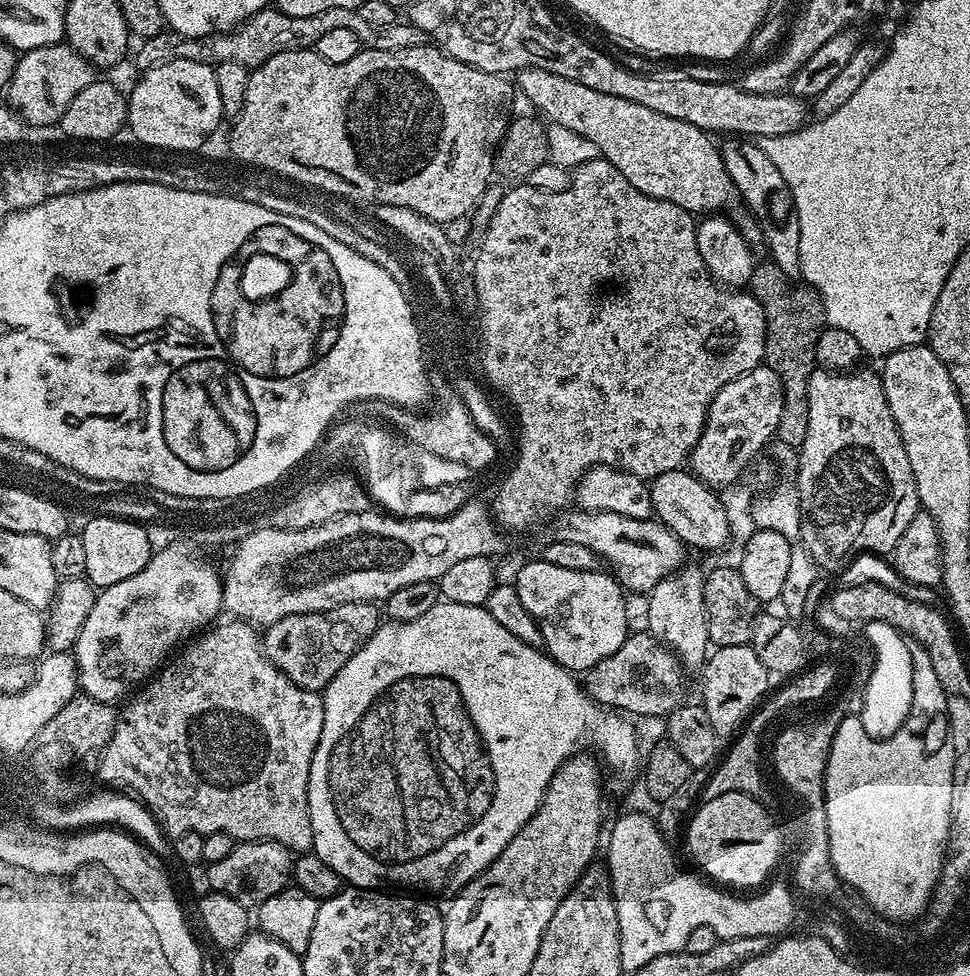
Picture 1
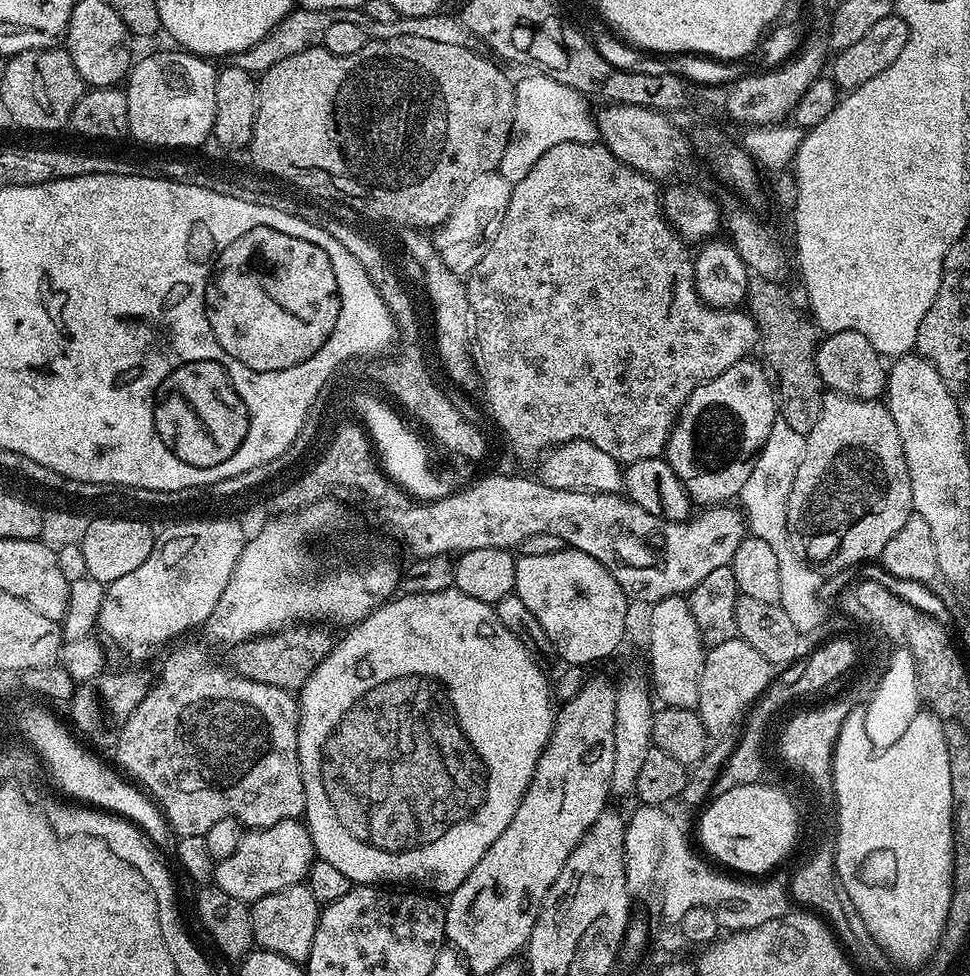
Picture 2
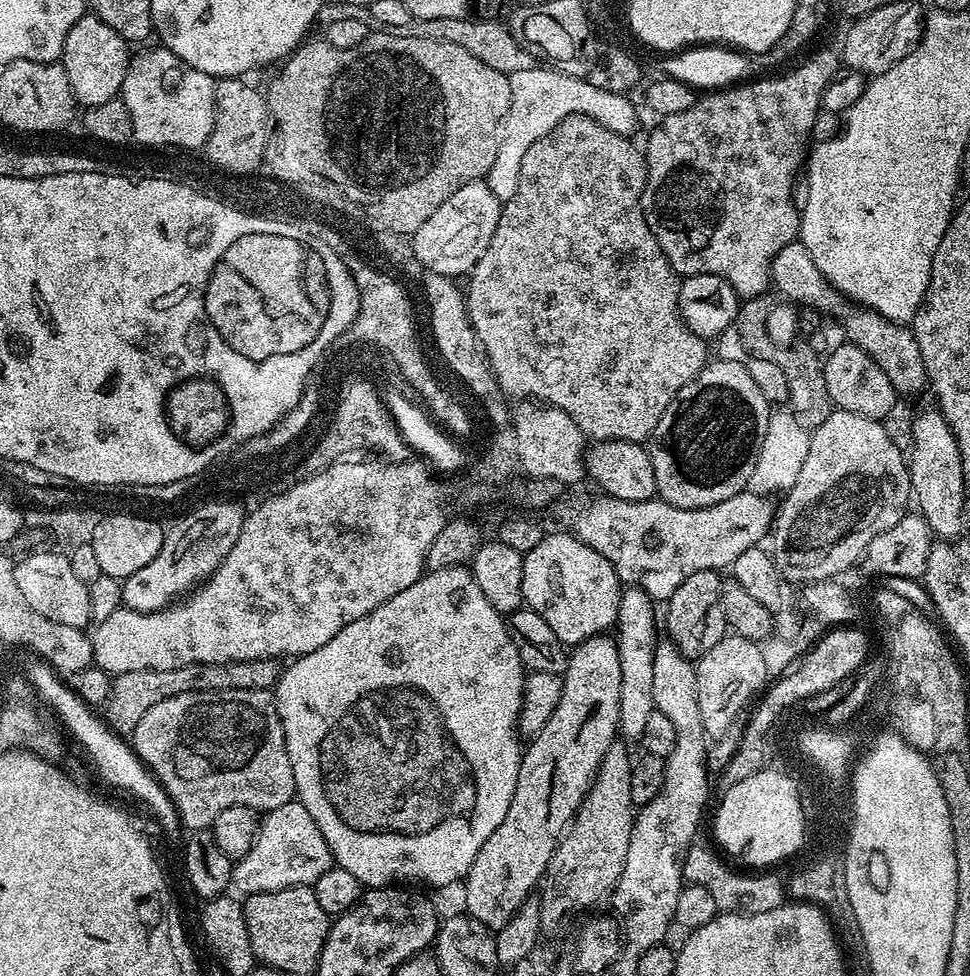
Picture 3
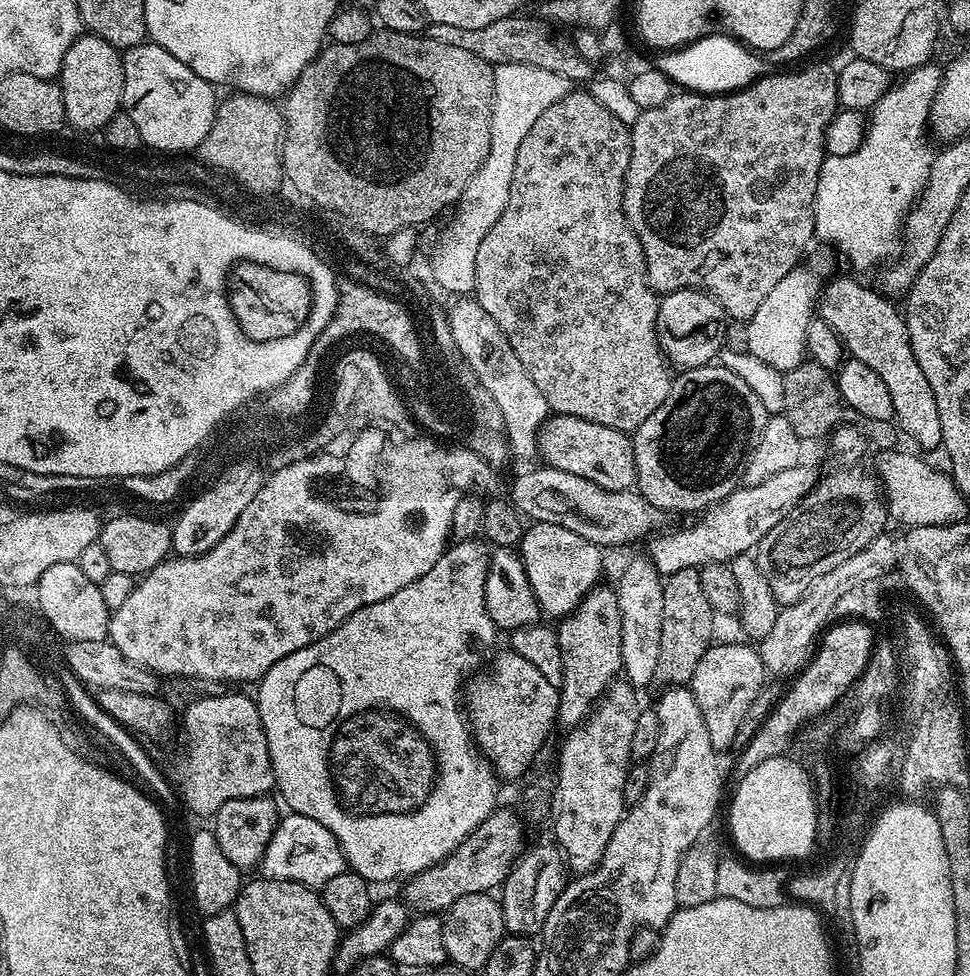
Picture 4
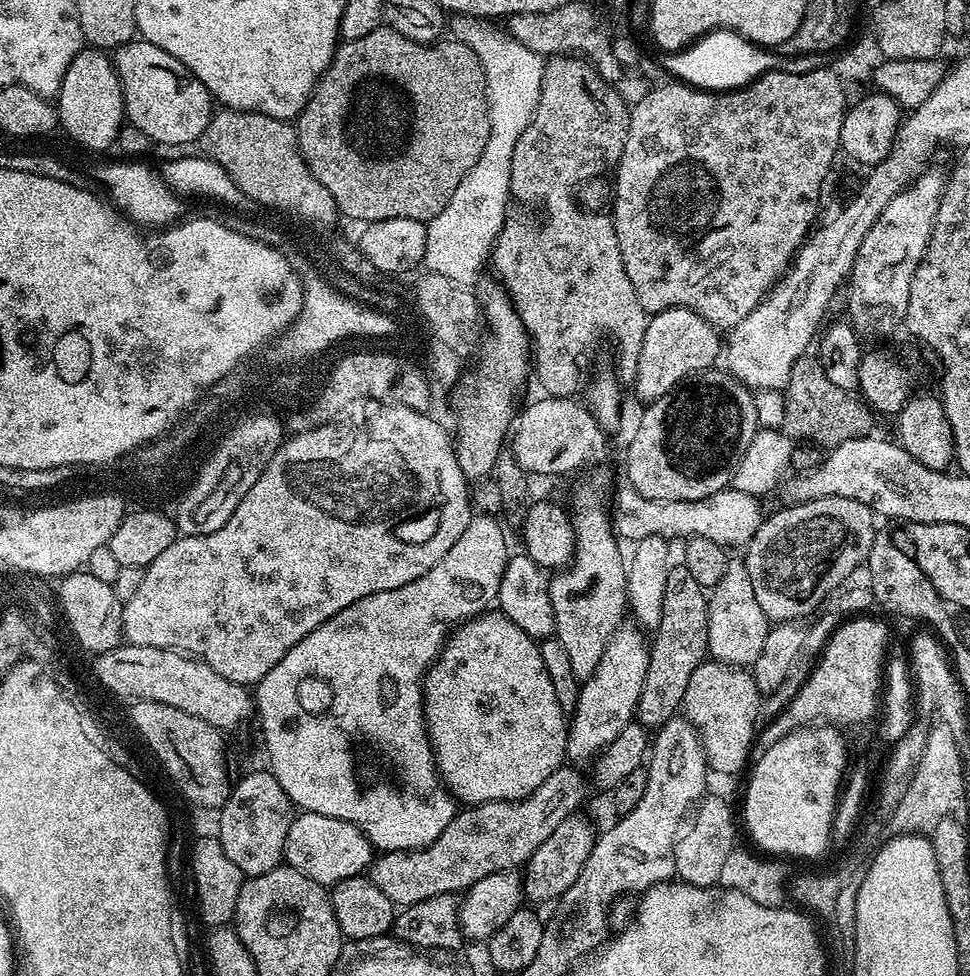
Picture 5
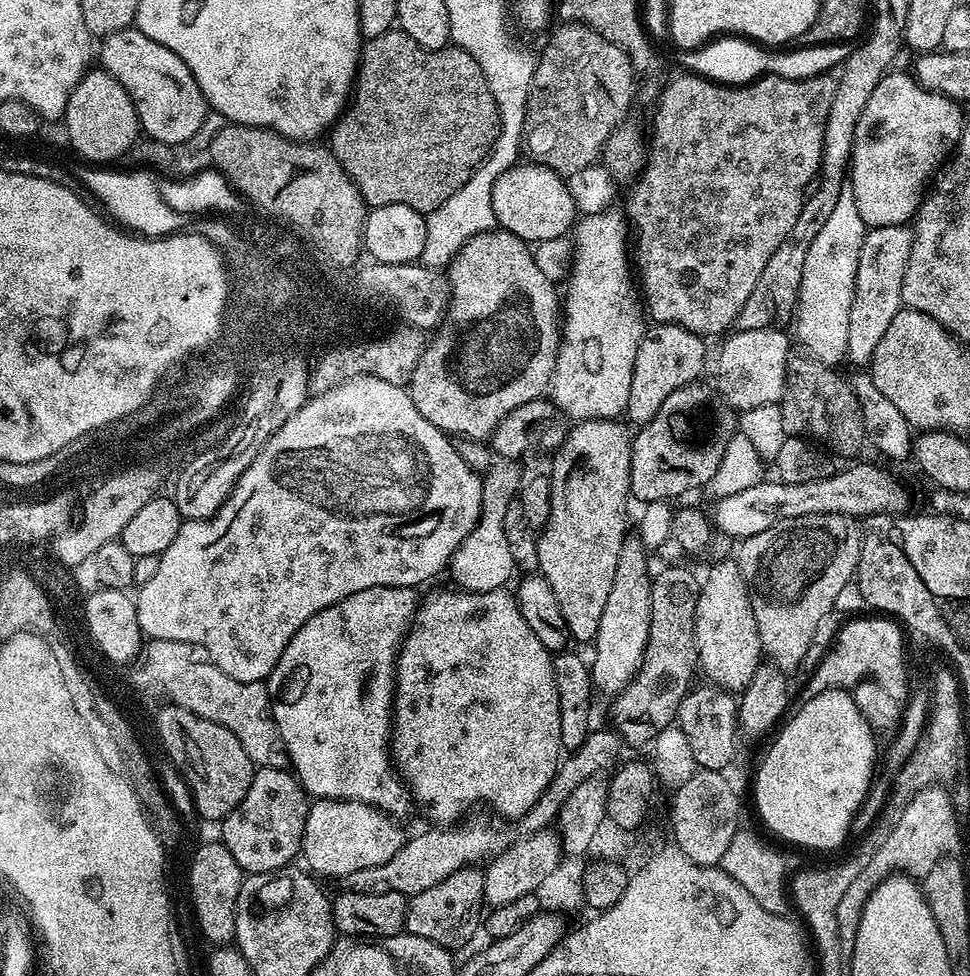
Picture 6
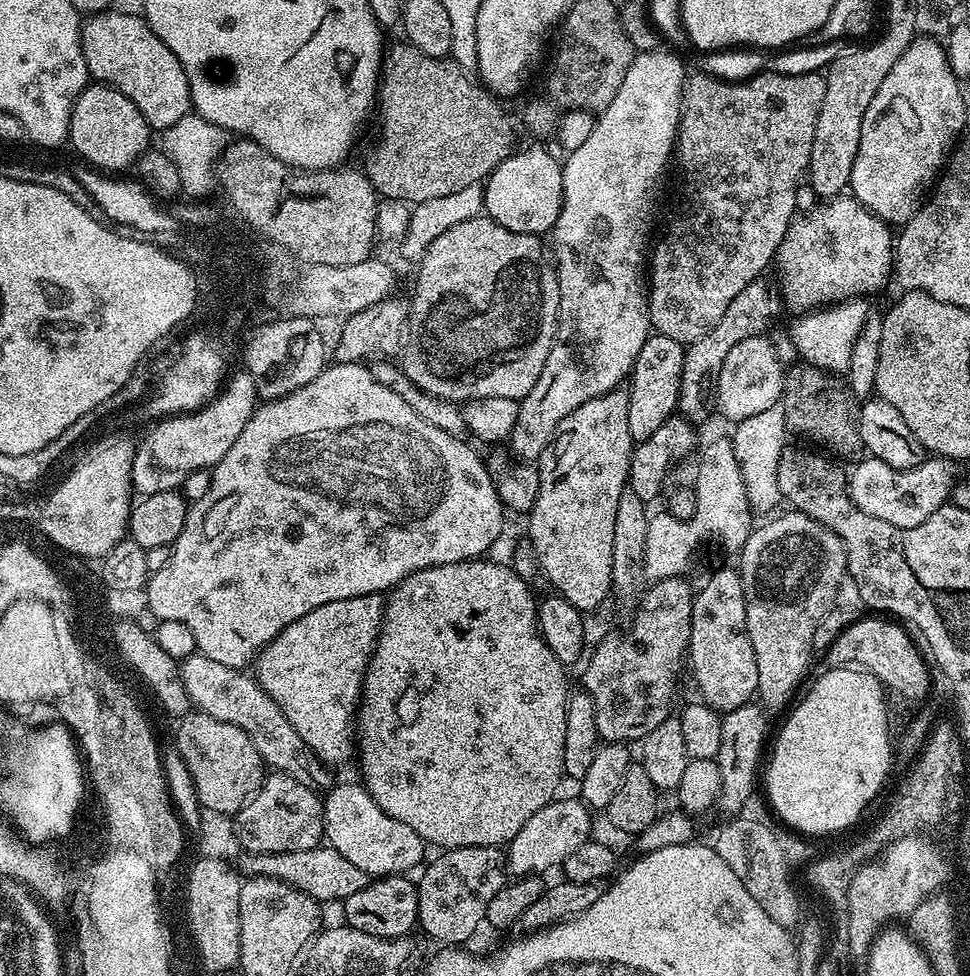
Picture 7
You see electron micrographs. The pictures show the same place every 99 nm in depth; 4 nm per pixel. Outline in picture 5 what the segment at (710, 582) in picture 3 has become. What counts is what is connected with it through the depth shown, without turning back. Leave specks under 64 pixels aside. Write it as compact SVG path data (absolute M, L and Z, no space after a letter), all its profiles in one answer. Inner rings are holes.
M672 566L666 578L666 590L662 595L662 610L659 627L650 640L650 655L646 682L638 698L635 719L649 730L673 719L681 711L686 685L690 674L708 656L708 596L706 589L682 566Z

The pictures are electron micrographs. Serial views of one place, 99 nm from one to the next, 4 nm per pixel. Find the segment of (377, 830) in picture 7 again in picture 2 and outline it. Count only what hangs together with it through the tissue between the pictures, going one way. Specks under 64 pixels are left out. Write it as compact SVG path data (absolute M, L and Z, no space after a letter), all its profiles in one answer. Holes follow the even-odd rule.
M283 820L269 828L245 831L242 842L238 842L238 850L230 854L230 858L219 861L214 868L215 887L226 890L233 898L251 902L266 894L274 894L274 890L282 890L286 886L301 883L307 877L312 861L316 856L316 848L307 827L300 820Z

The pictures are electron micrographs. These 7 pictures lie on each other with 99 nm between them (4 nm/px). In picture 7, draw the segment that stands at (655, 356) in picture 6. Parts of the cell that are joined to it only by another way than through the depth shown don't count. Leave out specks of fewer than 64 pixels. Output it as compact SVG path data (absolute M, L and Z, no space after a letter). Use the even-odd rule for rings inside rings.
M660 333L649 335L642 350L639 351L635 365L628 380L629 429L633 443L640 443L646 438L657 436L662 423L671 417L679 405L682 362L685 347L666 338Z

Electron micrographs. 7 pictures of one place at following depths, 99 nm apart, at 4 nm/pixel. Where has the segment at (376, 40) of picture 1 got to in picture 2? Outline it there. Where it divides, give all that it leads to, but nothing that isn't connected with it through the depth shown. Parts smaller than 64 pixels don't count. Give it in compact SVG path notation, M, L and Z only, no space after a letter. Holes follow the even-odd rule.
M297 7L288 13L288 17L278 26L274 26L254 46L250 46L245 52L237 52L234 57L235 67L246 70L253 74L262 74L270 70L277 62L282 62L282 58L290 58L290 54L298 54L307 48L315 48L323 45L326 29L334 22L358 22L363 26L365 32L374 40L393 40L403 36L413 36L414 38L430 38L430 42L443 42L450 46L469 47L470 33L463 19L447 16L447 11L441 10L432 16L406 16L398 22L373 22L366 18L363 10L358 8L343 8L342 10L322 10L321 12L309 12L308 9Z

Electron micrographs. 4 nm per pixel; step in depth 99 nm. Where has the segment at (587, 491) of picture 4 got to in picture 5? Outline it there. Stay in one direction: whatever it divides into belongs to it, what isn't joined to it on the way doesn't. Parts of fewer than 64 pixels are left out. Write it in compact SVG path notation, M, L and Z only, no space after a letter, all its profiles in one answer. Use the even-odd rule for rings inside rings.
M631 486L617 487L610 500L612 527L621 541L637 542L651 535L660 535L669 542L687 541L689 536L710 538L710 542L723 544L732 550L735 544L747 546L756 531L763 526L766 511L761 497L751 496L734 487L723 488L718 494L701 500L655 500L642 498Z

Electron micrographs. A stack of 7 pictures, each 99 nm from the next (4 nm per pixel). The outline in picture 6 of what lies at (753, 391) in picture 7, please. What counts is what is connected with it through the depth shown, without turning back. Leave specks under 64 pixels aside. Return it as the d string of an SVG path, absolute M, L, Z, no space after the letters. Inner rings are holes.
M779 327L755 328L745 332L733 331L728 341L716 356L716 380L720 397L733 410L745 412L754 406L779 404L784 396L784 385L788 383L790 359L790 336L779 332Z

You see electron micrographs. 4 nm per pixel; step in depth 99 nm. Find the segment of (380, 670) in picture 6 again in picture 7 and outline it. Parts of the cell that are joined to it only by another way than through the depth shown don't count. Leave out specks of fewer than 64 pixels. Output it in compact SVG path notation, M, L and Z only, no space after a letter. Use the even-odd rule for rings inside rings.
M379 592L366 594L360 598L346 598L342 602L326 602L326 606L318 606L318 610L310 610L310 614L302 614L298 622L290 622L278 638L274 638L260 651L254 661L254 675L257 682L280 704L282 714L298 730L302 742L310 746L313 752L332 766L337 760L344 764L354 756L354 713L360 702L360 689L364 686L364 675L376 648L376 640L380 636L380 624L384 620L386 600Z

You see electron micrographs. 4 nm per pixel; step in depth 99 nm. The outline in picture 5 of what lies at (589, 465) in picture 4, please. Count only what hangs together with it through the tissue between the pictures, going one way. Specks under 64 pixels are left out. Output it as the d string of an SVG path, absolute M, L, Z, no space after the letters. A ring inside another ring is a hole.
M547 394L541 397L519 409L510 432L510 451L522 470L533 477L560 476L575 468L583 469L588 466L583 464L607 454L609 437L593 418L591 410L581 401L579 404L579 399Z

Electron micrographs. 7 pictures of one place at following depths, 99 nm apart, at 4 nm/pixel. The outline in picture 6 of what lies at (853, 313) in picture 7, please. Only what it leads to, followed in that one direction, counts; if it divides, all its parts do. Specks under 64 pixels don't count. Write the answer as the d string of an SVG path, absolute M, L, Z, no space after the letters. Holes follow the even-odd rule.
M845 186L840 189L834 211L830 213L826 226L818 230L818 238L814 238L810 251L806 253L806 262L802 266L802 286L794 309L794 321L796 320L794 340L795 343L796 340L800 343L797 345L808 355L829 366L839 365L839 360L843 361L848 355L846 337L850 331L850 306L854 302L854 282L865 231L866 226L862 222L862 214L858 214L858 202L854 202L851 187Z

